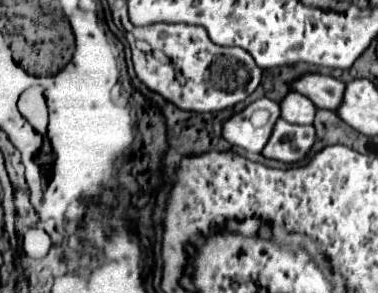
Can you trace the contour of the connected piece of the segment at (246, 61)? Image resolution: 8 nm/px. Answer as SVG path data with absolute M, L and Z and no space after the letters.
M155 23L143 27L143 35L125 35L133 47L139 41L143 43L143 39L149 39L151 49L131 49L135 73L151 91L159 93L165 101L177 105L183 111L205 113L233 107L235 103L245 101L261 81L261 69L245 49L235 45L215 45L201 27L183 23Z

